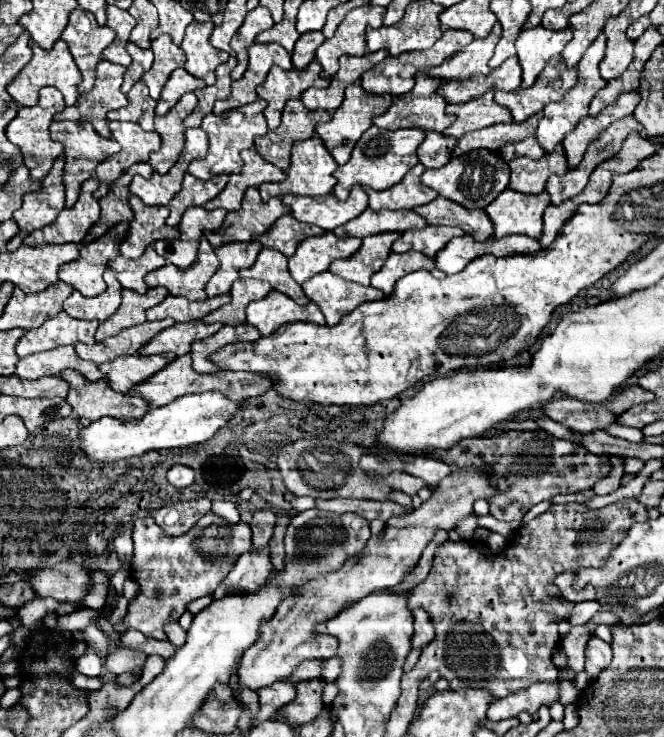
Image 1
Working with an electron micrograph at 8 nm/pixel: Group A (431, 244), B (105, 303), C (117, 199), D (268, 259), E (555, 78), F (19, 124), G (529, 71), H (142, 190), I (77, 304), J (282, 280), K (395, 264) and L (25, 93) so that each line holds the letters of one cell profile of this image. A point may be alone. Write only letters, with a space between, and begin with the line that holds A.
A
B I
C
D J
E
F
G
H
K
L

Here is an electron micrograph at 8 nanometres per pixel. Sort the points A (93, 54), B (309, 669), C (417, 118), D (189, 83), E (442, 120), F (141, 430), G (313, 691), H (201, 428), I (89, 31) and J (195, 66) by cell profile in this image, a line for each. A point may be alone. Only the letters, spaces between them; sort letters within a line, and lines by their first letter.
A I
B
C E
D
F H
G
J

